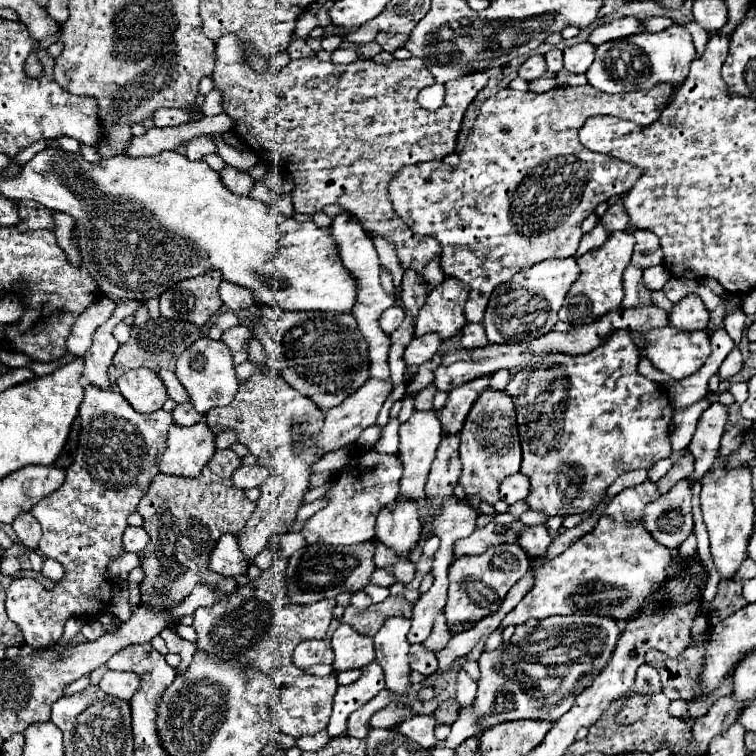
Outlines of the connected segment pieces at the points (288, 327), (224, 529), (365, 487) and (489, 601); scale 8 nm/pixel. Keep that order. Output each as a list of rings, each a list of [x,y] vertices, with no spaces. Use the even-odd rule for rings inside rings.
[[[260,307],[260,315],[254,325],[254,335],[262,341],[266,349],[266,365],[284,375],[284,381],[294,387],[298,393],[304,393],[312,399],[322,411],[336,407],[346,399],[346,395],[354,393],[362,383],[366,383],[366,341],[358,331],[358,323],[348,313],[322,313],[322,311],[306,311],[306,319],[300,319],[298,311],[282,311],[280,307]]]
[[[218,449],[198,477],[158,473],[152,479],[148,493],[138,503],[138,513],[144,517],[144,529],[150,535],[150,543],[142,551],[142,605],[170,607],[170,603],[186,597],[198,581],[222,583],[222,587],[230,587],[230,593],[236,589],[230,579],[214,575],[206,563],[220,535],[236,535],[256,507],[242,489],[232,485],[230,477],[240,465],[242,461],[232,449]]]
[[[360,449],[350,457],[350,465],[336,471],[330,489],[326,491],[326,507],[314,513],[300,531],[306,543],[326,545],[354,545],[374,539],[376,515],[398,499],[398,483],[402,477],[402,461],[398,455],[378,453],[376,449]]]
[[[518,543],[496,545],[480,555],[466,555],[466,557],[454,559],[450,565],[450,571],[448,571],[450,587],[448,587],[448,601],[444,607],[448,627],[474,625],[482,617],[486,617],[486,613],[498,611],[508,589],[518,579],[522,579],[528,569],[530,569],[530,559],[524,555],[524,551]]]

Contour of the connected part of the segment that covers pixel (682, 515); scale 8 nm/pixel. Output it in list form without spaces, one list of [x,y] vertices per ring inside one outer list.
[[[682,479],[644,509],[644,525],[648,533],[668,549],[678,549],[694,527],[690,499],[690,483],[688,479]]]

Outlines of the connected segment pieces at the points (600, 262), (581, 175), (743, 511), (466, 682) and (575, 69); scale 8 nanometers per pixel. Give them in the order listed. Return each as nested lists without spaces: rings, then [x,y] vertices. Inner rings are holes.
[[[614,231],[608,235],[602,247],[592,249],[590,253],[582,255],[578,259],[580,275],[572,283],[558,317],[560,321],[566,321],[570,325],[586,325],[594,323],[594,319],[602,317],[604,313],[616,309],[624,299],[624,287],[622,287],[622,273],[630,263],[630,251],[634,247],[634,237],[628,231]]]
[[[590,83],[578,87],[556,87],[546,93],[524,93],[506,87],[482,103],[480,117],[468,135],[466,147],[462,149],[460,163],[456,167],[442,167],[442,161],[428,161],[404,167],[398,171],[398,175],[394,175],[388,187],[394,211],[414,233],[432,235],[442,245],[440,265],[446,275],[454,275],[456,279],[468,283],[468,321],[482,321],[486,303],[496,285],[512,279],[522,269],[528,269],[544,259],[572,257],[582,237],[582,221],[594,213],[602,201],[608,201],[612,195],[622,195],[622,191],[634,185],[638,171],[628,163],[618,163],[618,177],[614,183],[600,185],[594,181],[594,167],[612,161],[612,157],[592,153],[582,147],[578,141],[578,129],[582,123],[588,117],[611,115],[620,119],[634,119],[640,125],[650,125],[654,119],[658,119],[658,113],[670,101],[672,91],[674,87],[666,87],[666,83],[660,83],[650,91],[632,91],[622,95],[602,93]]]
[[[734,425],[730,427],[720,443],[720,463],[706,473],[702,481],[702,493],[700,493],[700,507],[704,515],[704,525],[710,535],[710,553],[716,565],[716,571],[722,579],[732,579],[742,561],[748,557],[748,541],[750,533],[754,529],[754,505],[752,505],[752,483],[750,483],[750,469],[734,469],[726,471],[726,455],[730,451],[738,449],[742,443],[742,431]]]
[[[466,671],[458,673],[458,703],[462,711],[470,711],[472,703],[474,703],[474,695],[476,695],[476,683],[470,679],[470,675]]]
[[[576,43],[564,49],[564,69],[572,73],[586,73],[590,63],[594,61],[594,45],[592,43]]]

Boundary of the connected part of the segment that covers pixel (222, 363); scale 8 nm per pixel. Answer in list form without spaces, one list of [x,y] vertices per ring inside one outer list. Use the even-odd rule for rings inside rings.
[[[200,337],[194,345],[190,345],[176,361],[176,377],[184,385],[190,395],[190,401],[198,413],[206,413],[212,407],[228,405],[238,387],[238,377],[232,363],[232,353],[224,341],[214,341],[210,337]]]

